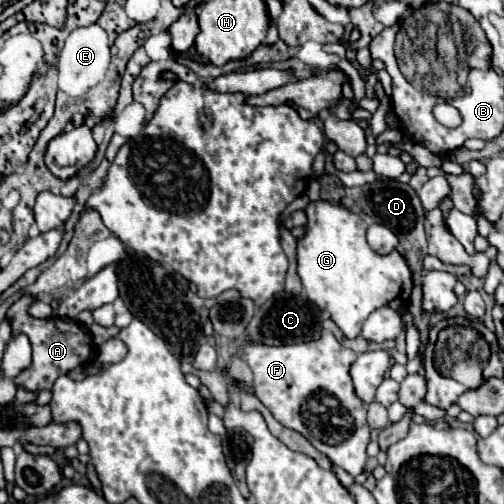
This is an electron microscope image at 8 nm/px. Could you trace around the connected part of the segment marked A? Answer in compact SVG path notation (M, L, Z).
M23 295L19 301L15 301L9 311L7 311L7 319L11 323L11 331L13 333L25 333L31 341L33 347L33 361L27 369L23 369L17 377L15 377L15 385L23 387L31 393L39 393L43 389L51 391L53 383L59 375L67 375L69 371L73 371L75 367L81 365L91 365L97 357L95 351L95 343L89 335L89 331L85 327L81 327L79 323L71 321L71 319L61 319L61 317L49 317L49 319L35 319L27 313L29 305L35 299L31 295Z

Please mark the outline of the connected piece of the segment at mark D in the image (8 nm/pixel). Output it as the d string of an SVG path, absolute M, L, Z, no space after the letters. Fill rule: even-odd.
M377 181L373 183L363 195L361 195L361 207L367 215L375 217L377 223L383 223L385 227L389 227L391 231L395 231L395 235L399 237L399 245L397 251L405 257L405 261L409 263L409 269L413 273L413 291L411 291L411 303L409 303L409 313L413 317L413 325L419 331L421 337L421 345L419 345L419 357L423 359L425 355L425 347L427 347L427 339L429 339L429 317L431 313L423 311L421 301L423 301L423 281L421 281L421 271L423 271L423 257L427 255L427 233L425 233L425 211L421 207L421 201L417 197L417 193L403 183L395 183L395 181Z

